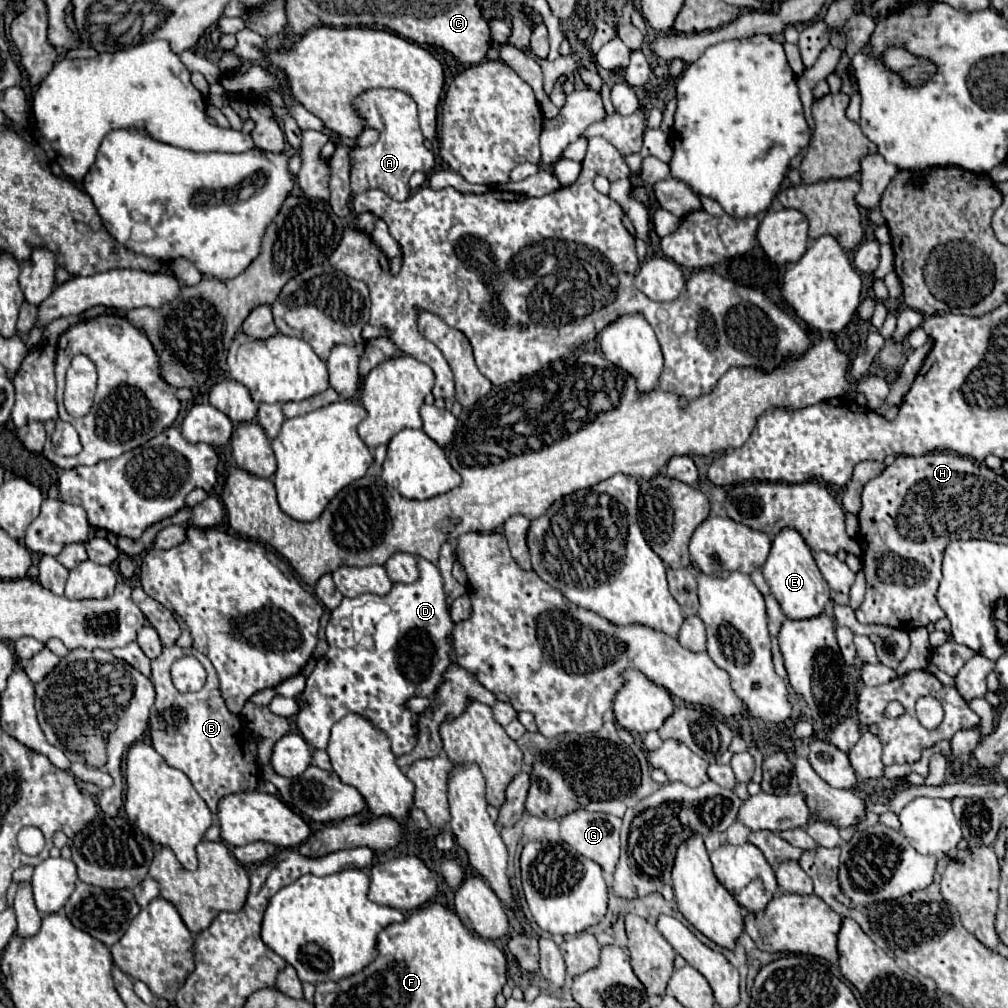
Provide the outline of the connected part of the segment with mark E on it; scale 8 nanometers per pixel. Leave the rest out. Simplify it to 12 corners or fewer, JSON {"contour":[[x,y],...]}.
{"contour":[[799,531],[773,537],[761,571],[789,619],[825,611],[831,589]]}

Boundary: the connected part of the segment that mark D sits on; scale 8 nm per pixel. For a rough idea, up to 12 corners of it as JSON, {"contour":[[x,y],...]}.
{"contour":[[437,565],[343,599],[297,729],[327,749],[349,711],[415,747],[405,701],[451,661]]}

